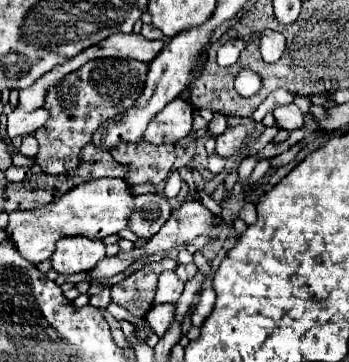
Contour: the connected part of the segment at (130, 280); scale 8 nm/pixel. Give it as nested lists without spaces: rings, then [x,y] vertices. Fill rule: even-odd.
[[[161,258],[157,262],[149,262],[147,272],[135,272],[117,286],[111,287],[113,302],[127,308],[129,314],[137,318],[145,318],[153,306],[153,298],[157,289],[157,276],[165,270],[175,270],[177,262],[173,258]]]

